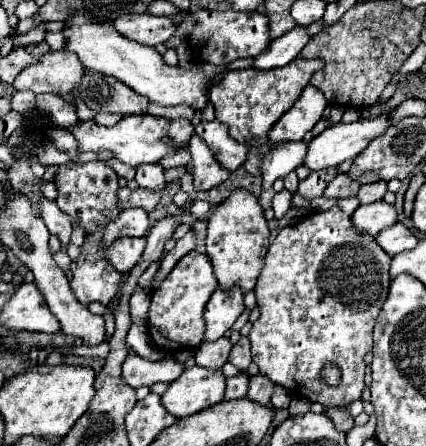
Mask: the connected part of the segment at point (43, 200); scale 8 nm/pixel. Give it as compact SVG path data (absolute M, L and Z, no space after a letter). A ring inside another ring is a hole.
M46 196L38 198L36 208L40 210L40 216L44 218L50 234L56 234L62 242L62 246L70 244L70 234L72 234L72 226L70 226L70 218L66 214L62 214L56 206L54 200L48 200Z

